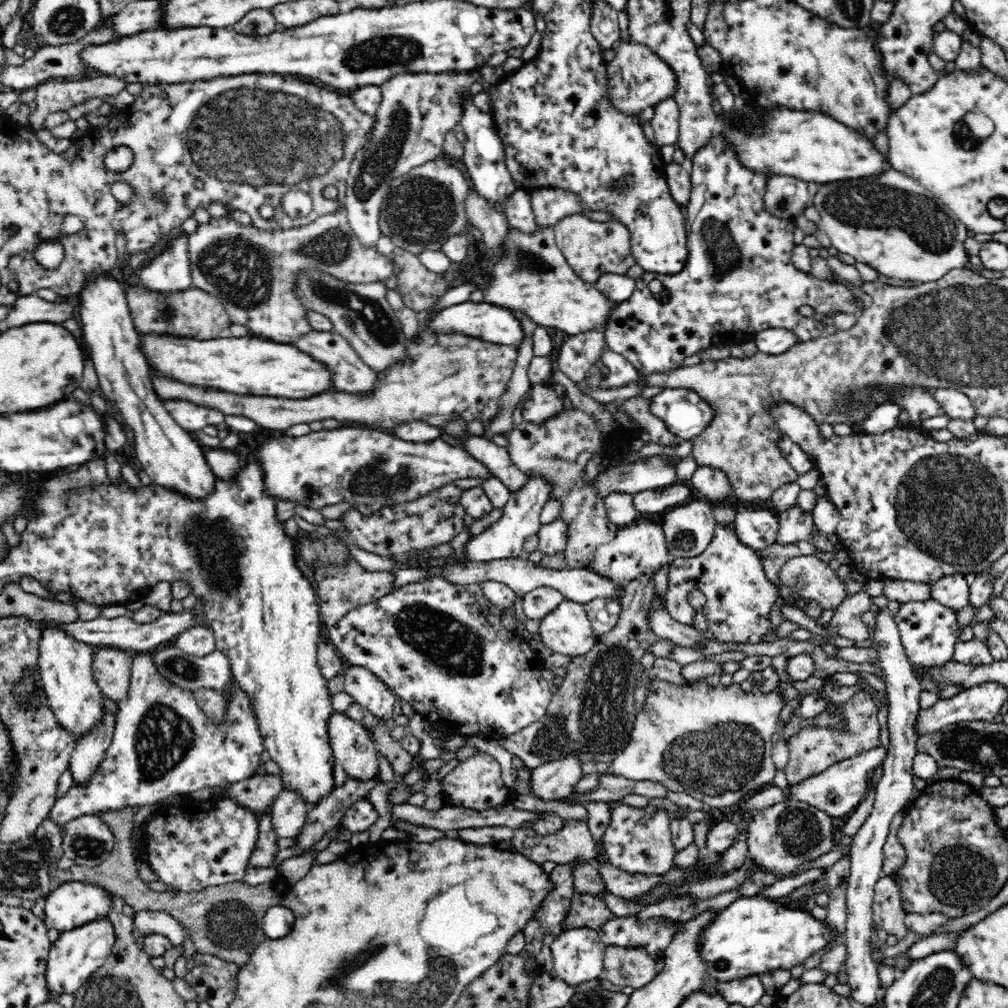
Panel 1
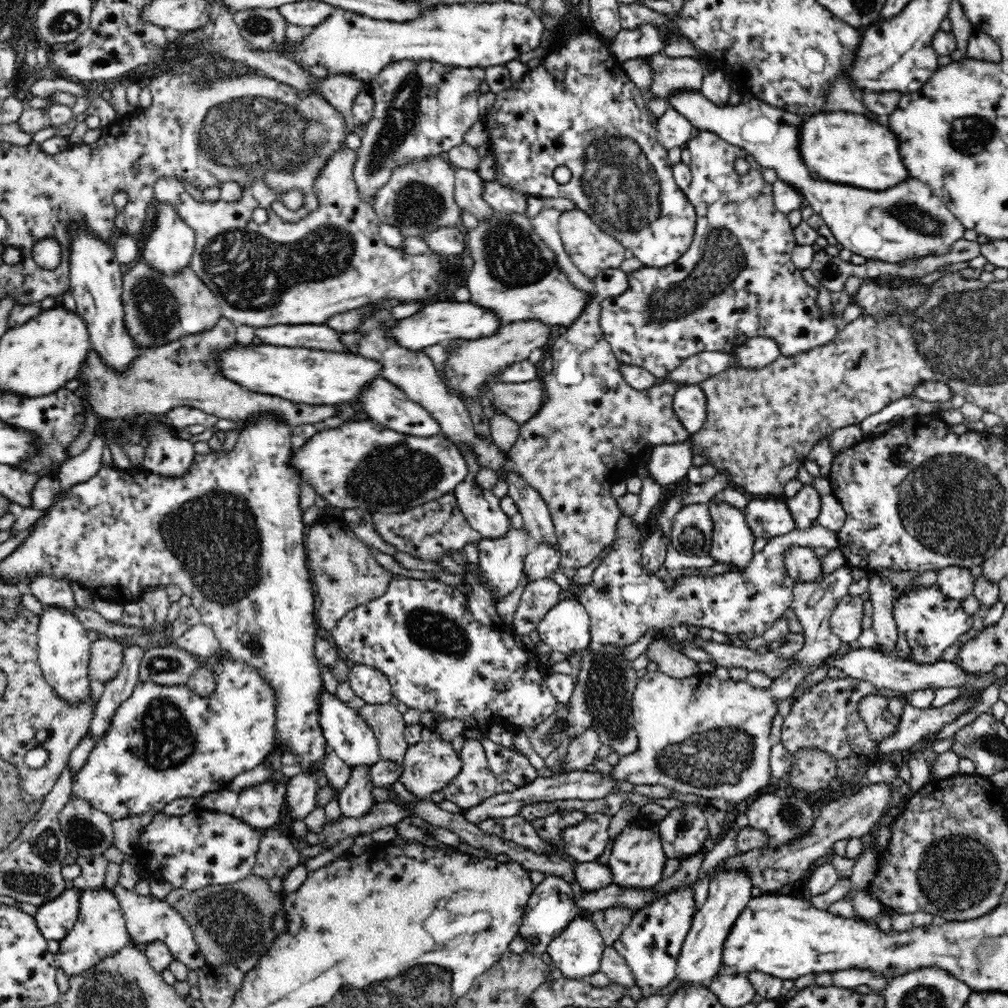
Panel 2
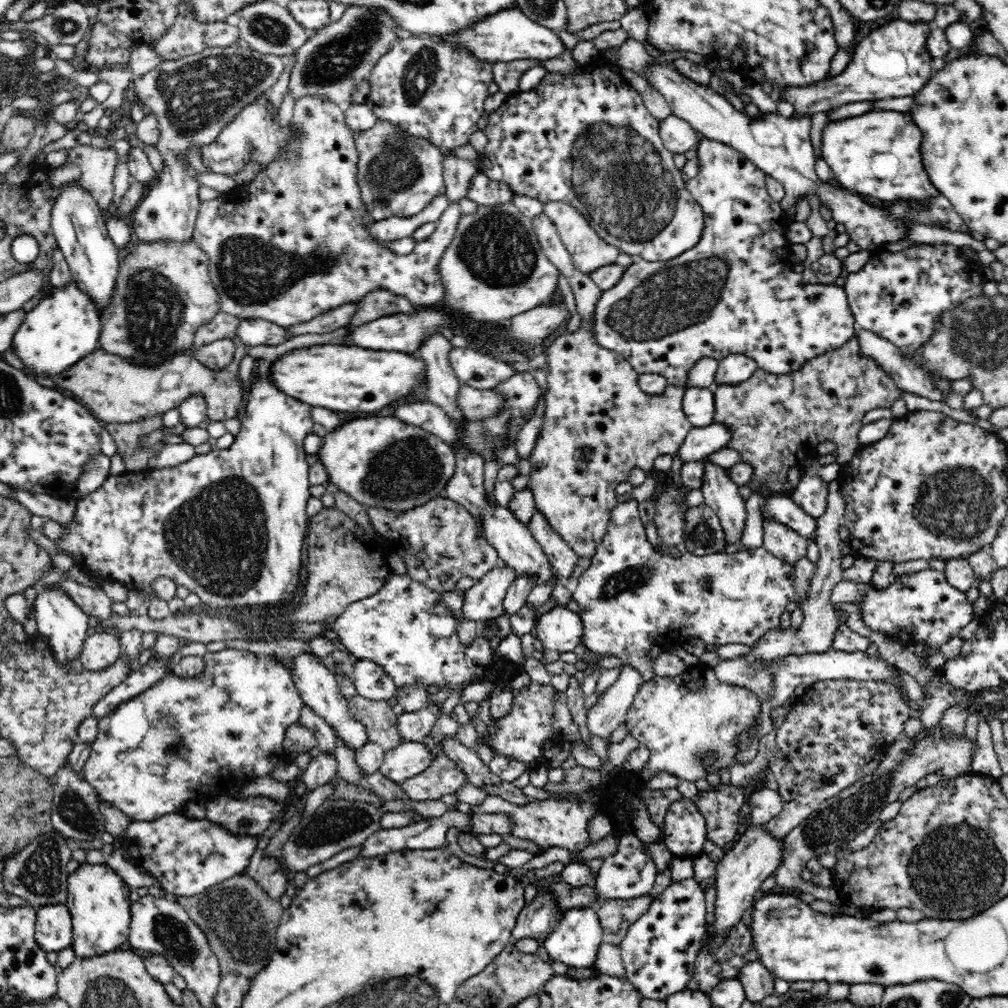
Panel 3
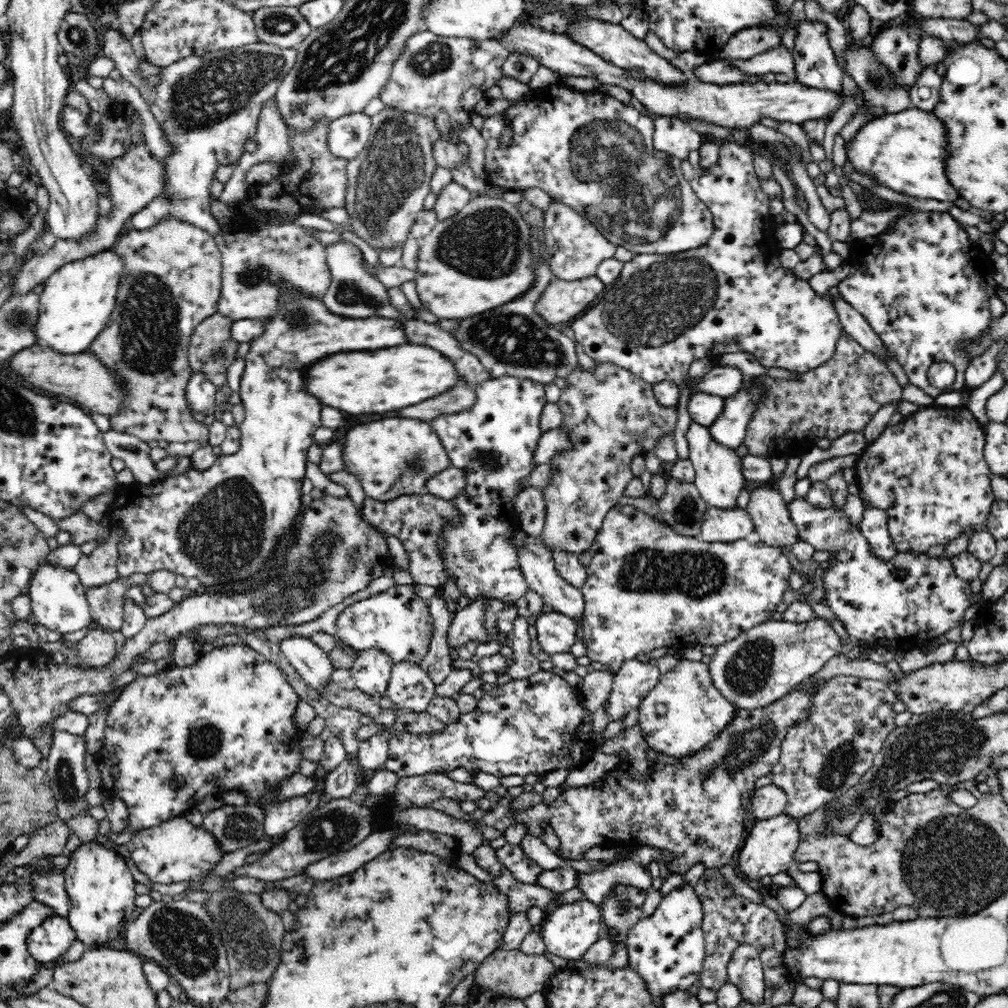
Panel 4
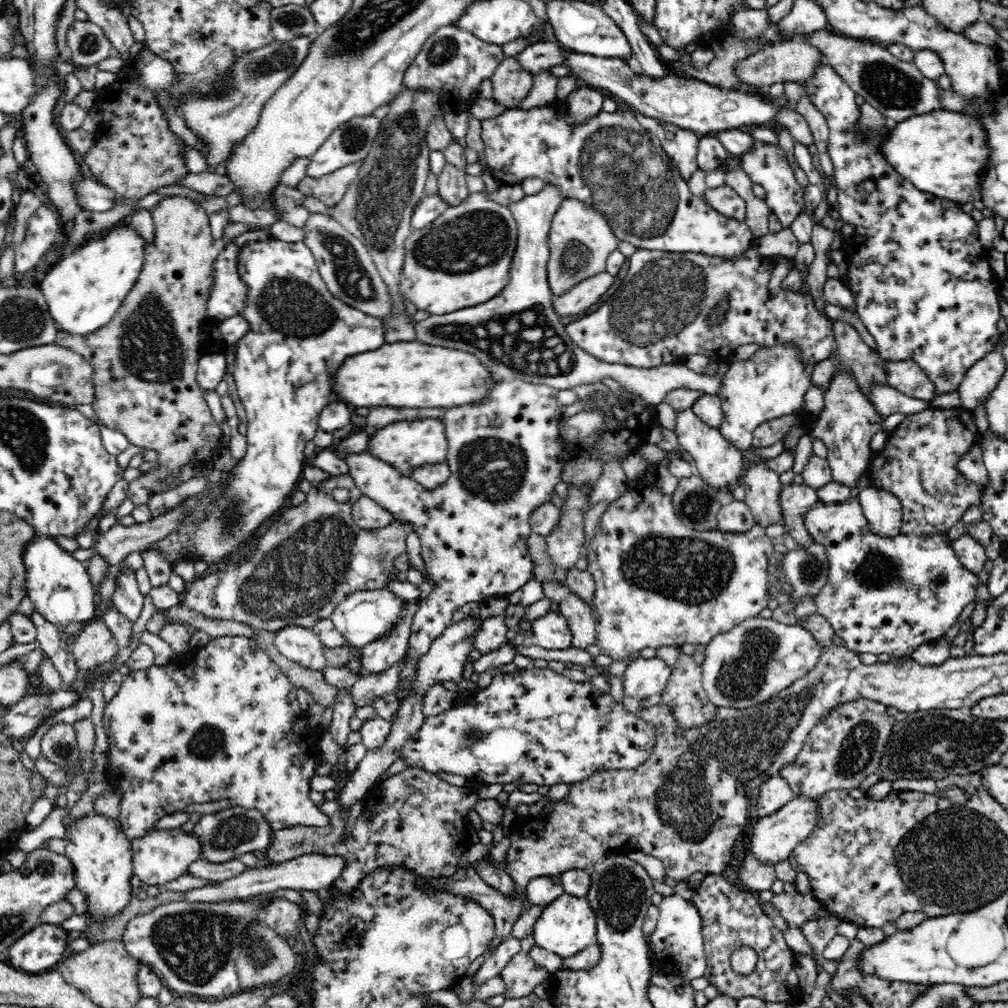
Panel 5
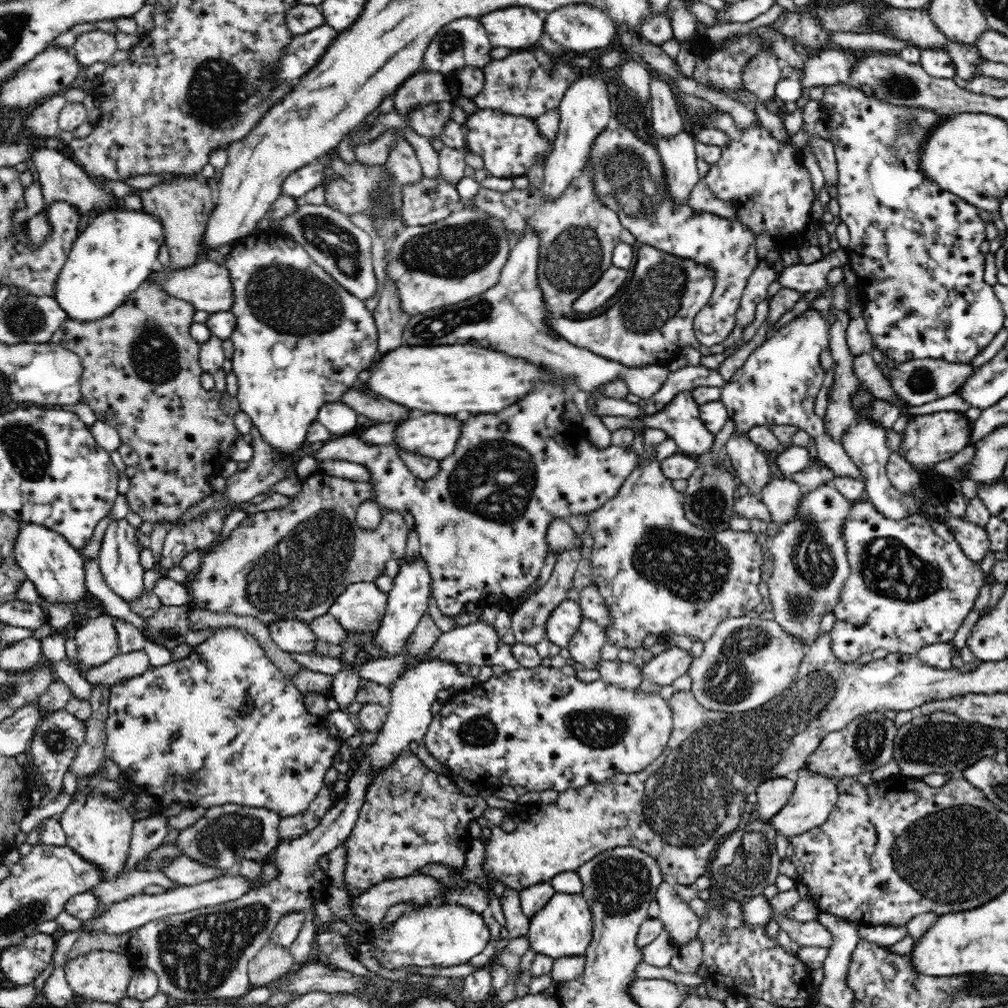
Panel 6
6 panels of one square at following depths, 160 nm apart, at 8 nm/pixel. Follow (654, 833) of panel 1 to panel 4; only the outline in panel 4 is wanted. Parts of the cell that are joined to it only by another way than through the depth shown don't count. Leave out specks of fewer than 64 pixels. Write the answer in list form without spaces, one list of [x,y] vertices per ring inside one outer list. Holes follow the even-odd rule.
[[[619,857],[602,870],[580,873],[577,888],[584,893],[584,899],[601,908],[604,900],[620,886],[638,888],[641,892],[652,889],[652,875],[648,865],[642,865],[637,858]]]

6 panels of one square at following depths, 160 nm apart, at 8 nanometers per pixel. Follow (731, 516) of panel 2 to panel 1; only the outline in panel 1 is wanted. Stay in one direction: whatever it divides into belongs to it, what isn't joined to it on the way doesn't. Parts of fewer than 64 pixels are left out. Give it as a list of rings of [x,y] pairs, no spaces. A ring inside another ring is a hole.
[[[730,523],[729,525],[717,525],[716,530],[714,532],[714,538],[712,538],[711,544],[706,548],[706,551],[703,551],[702,554],[692,558],[682,558],[678,557],[672,559],[669,566],[668,572],[668,591],[666,594],[667,601],[664,604],[664,607],[670,613],[672,618],[675,618],[678,622],[687,622],[689,625],[692,620],[692,613],[689,611],[686,596],[688,596],[688,592],[690,590],[700,590],[702,594],[704,594],[706,598],[706,602],[704,606],[702,606],[702,615],[705,618],[707,623],[708,630],[712,631],[714,641],[718,641],[720,643],[732,643],[734,645],[753,645],[758,644],[763,641],[763,636],[770,630],[770,619],[768,619],[768,614],[770,614],[770,610],[772,610],[772,606],[774,606],[776,599],[779,597],[779,586],[774,584],[767,576],[766,571],[763,567],[761,556],[758,556],[754,550],[751,550],[748,546],[742,545],[742,542],[738,541],[736,534],[734,533],[734,525]]]

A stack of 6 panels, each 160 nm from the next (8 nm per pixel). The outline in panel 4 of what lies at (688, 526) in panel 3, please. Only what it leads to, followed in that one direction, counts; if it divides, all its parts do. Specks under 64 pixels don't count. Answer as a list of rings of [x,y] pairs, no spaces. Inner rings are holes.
[[[708,506],[702,516],[702,526],[697,539],[703,542],[726,542],[732,543],[736,540],[745,539],[754,531],[753,520],[747,509],[739,506],[733,509],[718,509]]]

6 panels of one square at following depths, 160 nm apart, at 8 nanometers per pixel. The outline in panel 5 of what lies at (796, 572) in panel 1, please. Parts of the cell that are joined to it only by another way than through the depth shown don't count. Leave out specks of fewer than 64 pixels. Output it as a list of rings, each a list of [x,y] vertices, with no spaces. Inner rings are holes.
[[[764,460],[758,464],[746,464],[746,472],[740,483],[746,489],[744,501],[755,524],[764,530],[774,524],[783,524],[783,508],[780,502],[783,487],[779,475],[767,468]]]

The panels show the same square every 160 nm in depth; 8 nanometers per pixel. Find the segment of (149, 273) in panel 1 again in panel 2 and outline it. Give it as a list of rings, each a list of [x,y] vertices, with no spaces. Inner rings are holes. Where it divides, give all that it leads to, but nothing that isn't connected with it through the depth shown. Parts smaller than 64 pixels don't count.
[[[158,206],[158,217],[140,257],[150,269],[168,277],[189,266],[195,249],[195,234],[172,206]]]

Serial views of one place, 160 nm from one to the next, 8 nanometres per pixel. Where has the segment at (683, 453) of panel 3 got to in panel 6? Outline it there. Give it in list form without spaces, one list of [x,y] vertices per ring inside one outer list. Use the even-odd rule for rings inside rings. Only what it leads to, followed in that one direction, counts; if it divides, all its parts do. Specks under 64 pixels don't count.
[[[808,308],[797,319],[786,324],[758,346],[724,384],[720,402],[734,422],[734,438],[747,436],[752,428],[761,425],[794,425],[808,433],[816,442],[817,458],[837,477],[848,476],[866,484],[860,468],[848,457],[841,444],[833,442],[825,433],[822,418],[815,414],[818,390],[824,382],[820,367],[820,352],[828,346],[828,327],[816,309]]]

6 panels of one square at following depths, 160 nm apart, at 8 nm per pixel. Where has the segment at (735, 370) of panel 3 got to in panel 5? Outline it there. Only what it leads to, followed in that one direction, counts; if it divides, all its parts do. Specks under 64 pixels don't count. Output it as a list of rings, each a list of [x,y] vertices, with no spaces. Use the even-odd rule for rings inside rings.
[[[546,184],[538,194],[525,194],[520,201],[509,203],[506,208],[517,222],[517,244],[511,260],[510,282],[490,302],[453,313],[431,315],[426,320],[418,321],[415,324],[417,340],[432,346],[474,354],[496,381],[520,379],[550,386],[558,391],[578,384],[592,384],[606,376],[653,407],[662,403],[664,394],[672,388],[696,389],[704,395],[717,395],[723,383],[724,372],[696,373],[685,364],[676,363],[653,369],[608,364],[582,350],[570,338],[552,307],[553,292],[547,269],[549,230],[554,213],[562,202],[558,187]]]

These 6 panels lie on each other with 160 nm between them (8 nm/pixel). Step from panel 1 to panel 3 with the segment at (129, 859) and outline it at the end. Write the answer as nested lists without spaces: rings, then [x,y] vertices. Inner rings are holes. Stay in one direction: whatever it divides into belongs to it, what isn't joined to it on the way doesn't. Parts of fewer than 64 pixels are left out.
[[[236,875],[195,896],[176,896],[174,902],[186,910],[190,920],[206,935],[222,973],[235,972],[250,979],[275,954],[275,931],[284,909],[279,900],[270,897],[248,875]]]

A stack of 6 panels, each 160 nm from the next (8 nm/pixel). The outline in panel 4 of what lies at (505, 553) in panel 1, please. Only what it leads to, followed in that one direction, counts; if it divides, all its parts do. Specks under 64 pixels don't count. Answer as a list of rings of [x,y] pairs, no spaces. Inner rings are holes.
[[[478,596],[476,600],[470,600],[467,606],[458,610],[448,631],[448,644],[457,649],[468,640],[478,640],[480,643],[486,640],[482,624],[486,606],[491,599],[491,596]]]

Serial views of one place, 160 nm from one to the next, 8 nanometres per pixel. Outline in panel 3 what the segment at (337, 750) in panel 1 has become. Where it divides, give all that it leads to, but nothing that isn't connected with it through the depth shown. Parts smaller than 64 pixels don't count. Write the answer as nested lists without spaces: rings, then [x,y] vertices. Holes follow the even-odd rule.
[[[302,654],[293,658],[291,676],[303,703],[310,707],[333,730],[334,735],[342,741],[344,747],[356,752],[369,742],[366,727],[353,717],[349,702],[339,690],[335,674],[330,672],[320,657]]]

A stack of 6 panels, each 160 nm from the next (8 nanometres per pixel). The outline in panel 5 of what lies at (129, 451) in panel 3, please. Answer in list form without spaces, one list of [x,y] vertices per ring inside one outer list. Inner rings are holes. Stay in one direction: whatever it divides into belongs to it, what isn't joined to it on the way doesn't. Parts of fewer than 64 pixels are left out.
[[[180,195],[169,196],[166,200],[162,200],[162,204],[158,204],[158,206],[151,210],[151,213],[155,230],[154,239],[152,242],[144,242],[144,262],[142,262],[142,270],[140,270],[140,274],[138,274],[134,286],[132,286],[130,292],[126,294],[126,298],[122,301],[120,308],[118,308],[117,313],[112,317],[112,320],[110,320],[107,325],[102,326],[101,329],[95,330],[93,333],[87,334],[84,337],[74,337],[68,333],[58,331],[55,340],[55,343],[58,344],[58,346],[71,348],[74,352],[87,358],[93,366],[93,383],[95,386],[96,402],[91,405],[94,407],[94,411],[96,411],[98,418],[104,422],[104,425],[106,425],[107,428],[122,432],[132,445],[148,450],[156,450],[156,452],[158,452],[157,460],[160,463],[160,468],[158,468],[158,470],[152,470],[152,472],[148,472],[147,474],[143,474],[140,478],[136,478],[136,480],[129,484],[128,496],[135,505],[147,505],[152,494],[158,494],[164,491],[164,488],[159,486],[159,481],[162,481],[166,475],[176,473],[186,464],[194,464],[196,468],[201,470],[207,463],[213,460],[214,454],[220,454],[222,449],[225,449],[225,444],[221,443],[221,428],[217,422],[214,421],[213,415],[211,414],[212,408],[210,408],[210,404],[208,403],[208,400],[206,400],[204,392],[198,387],[198,381],[196,381],[196,372],[198,370],[197,364],[199,358],[202,356],[201,351],[199,350],[199,325],[201,322],[208,319],[207,300],[214,284],[214,261],[218,258],[220,252],[224,250],[224,246],[228,244],[229,240],[226,240],[226,238],[233,238],[251,228],[242,222],[230,223],[224,230],[223,239],[214,239],[210,231],[208,215],[206,215],[206,211],[204,211],[201,204],[193,202],[190,198],[182,198]]]

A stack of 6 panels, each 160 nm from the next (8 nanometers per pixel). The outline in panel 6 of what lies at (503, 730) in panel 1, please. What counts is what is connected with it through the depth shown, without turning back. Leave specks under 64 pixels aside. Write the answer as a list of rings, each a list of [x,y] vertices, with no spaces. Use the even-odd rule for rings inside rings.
[[[357,582],[338,595],[328,612],[348,635],[374,635],[386,612],[387,598],[376,582]]]

